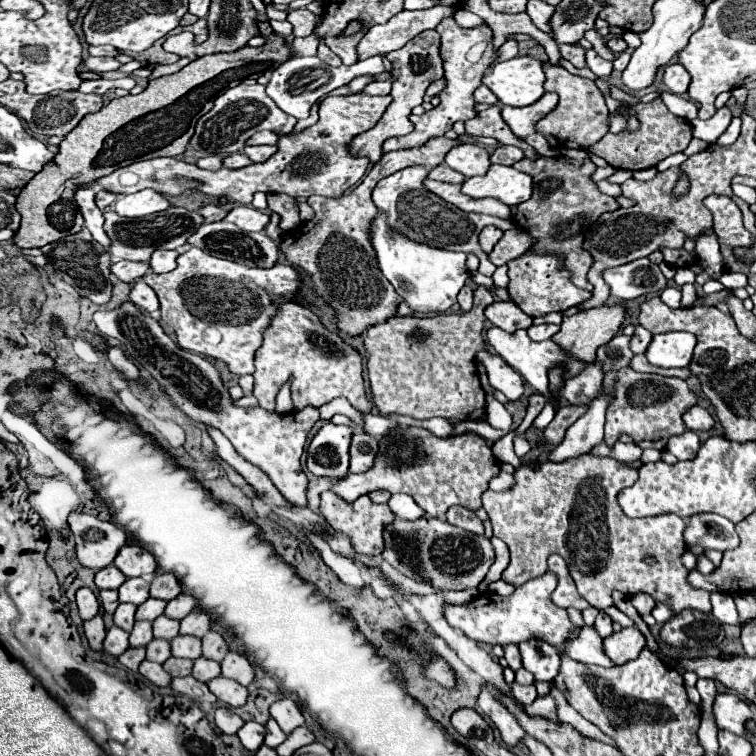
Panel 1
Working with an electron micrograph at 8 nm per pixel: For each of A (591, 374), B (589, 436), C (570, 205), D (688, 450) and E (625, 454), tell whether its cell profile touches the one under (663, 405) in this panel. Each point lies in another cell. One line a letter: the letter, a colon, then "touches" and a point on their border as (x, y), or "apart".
A: touches (602, 383)
B: touches (604, 416)
C: apart
D: touches (670, 436)
E: touches (607, 444)

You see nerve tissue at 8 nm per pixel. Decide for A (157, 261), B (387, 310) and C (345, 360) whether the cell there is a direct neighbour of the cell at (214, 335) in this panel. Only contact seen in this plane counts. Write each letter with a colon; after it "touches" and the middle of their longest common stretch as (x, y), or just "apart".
A: touches (167, 271)
B: touches (290, 265)
C: touches (266, 328)

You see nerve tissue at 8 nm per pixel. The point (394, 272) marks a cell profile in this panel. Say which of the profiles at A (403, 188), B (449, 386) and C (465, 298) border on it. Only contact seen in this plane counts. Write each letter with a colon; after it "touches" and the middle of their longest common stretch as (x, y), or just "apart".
A: touches (415, 241)
B: touches (435, 314)
C: touches (458, 292)

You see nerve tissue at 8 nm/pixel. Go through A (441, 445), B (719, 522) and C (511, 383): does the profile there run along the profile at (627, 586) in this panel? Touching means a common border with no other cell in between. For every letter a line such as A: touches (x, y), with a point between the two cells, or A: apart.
A: touches (481, 497)
B: touches (682, 535)
C: apart

